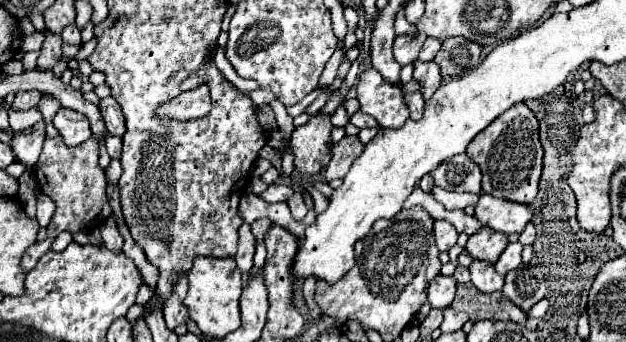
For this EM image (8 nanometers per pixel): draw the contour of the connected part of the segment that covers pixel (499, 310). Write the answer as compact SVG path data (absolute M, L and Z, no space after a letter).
M458 284L452 308L458 312L466 312L470 316L470 322L490 318L490 320L512 320L524 326L528 320L526 312L520 310L514 302L508 302L508 298L504 298L502 292L484 294L476 290L472 284Z

